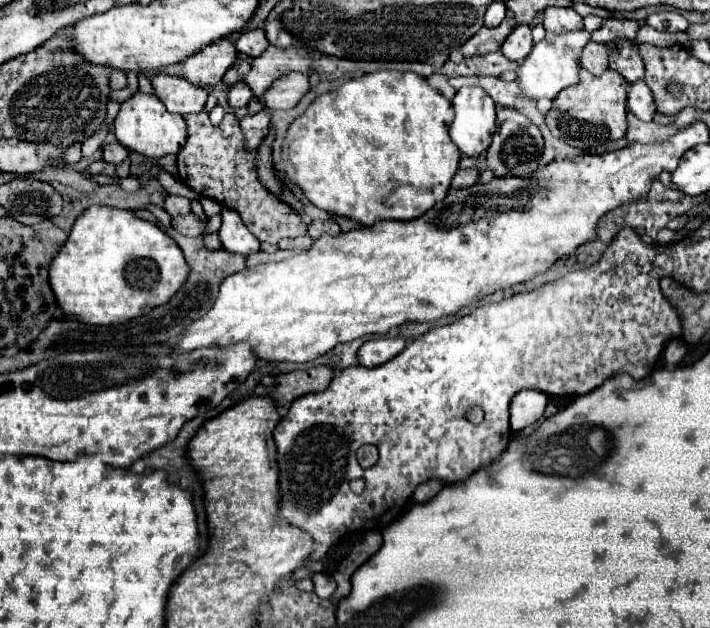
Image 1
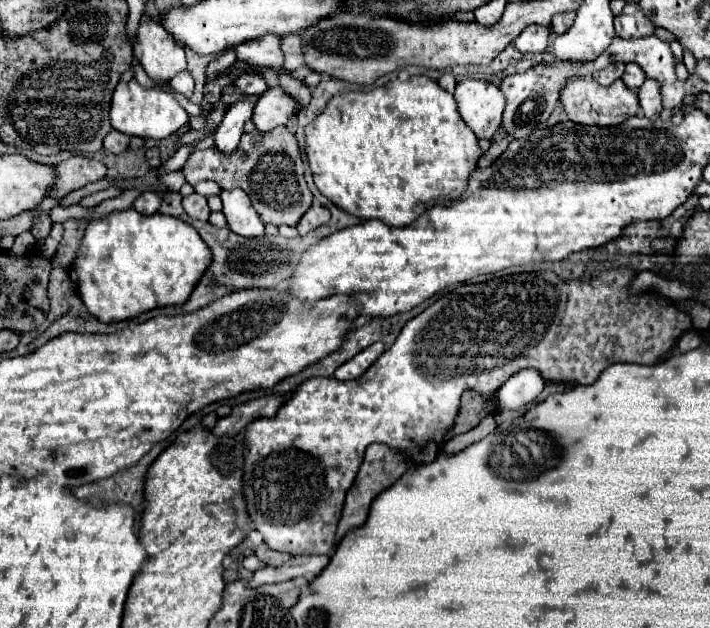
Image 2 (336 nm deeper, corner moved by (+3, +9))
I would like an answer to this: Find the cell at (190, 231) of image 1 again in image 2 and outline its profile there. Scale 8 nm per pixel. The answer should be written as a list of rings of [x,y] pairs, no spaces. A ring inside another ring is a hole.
[[[190,194],[186,198],[182,198],[182,206],[186,210],[186,214],[190,218],[196,218],[196,220],[208,220],[210,216],[210,208],[208,208],[208,202],[206,202],[206,196],[200,196],[200,194]]]

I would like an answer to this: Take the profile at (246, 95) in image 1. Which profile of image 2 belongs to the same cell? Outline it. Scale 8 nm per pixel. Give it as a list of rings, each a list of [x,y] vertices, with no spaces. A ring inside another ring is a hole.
[[[246,72],[246,74],[238,76],[238,80],[234,80],[234,84],[236,84],[242,92],[246,92],[246,94],[250,94],[250,96],[252,96],[252,94],[260,96],[260,94],[264,94],[264,92],[268,90],[264,78],[262,78],[260,74],[254,74],[254,72]]]

